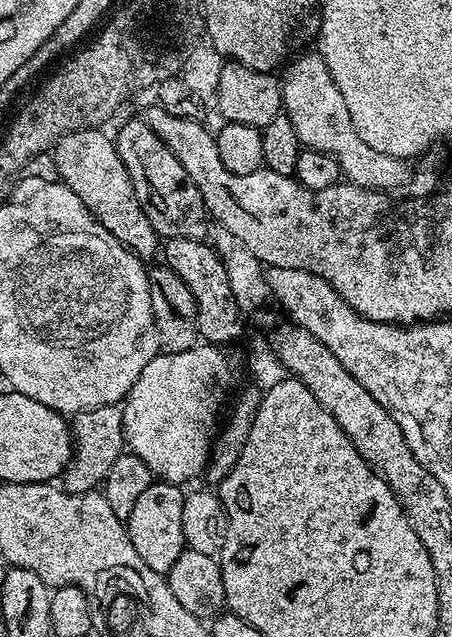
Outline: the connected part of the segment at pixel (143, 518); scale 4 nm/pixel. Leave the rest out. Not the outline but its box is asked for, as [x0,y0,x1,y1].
[126,480,185,575]

